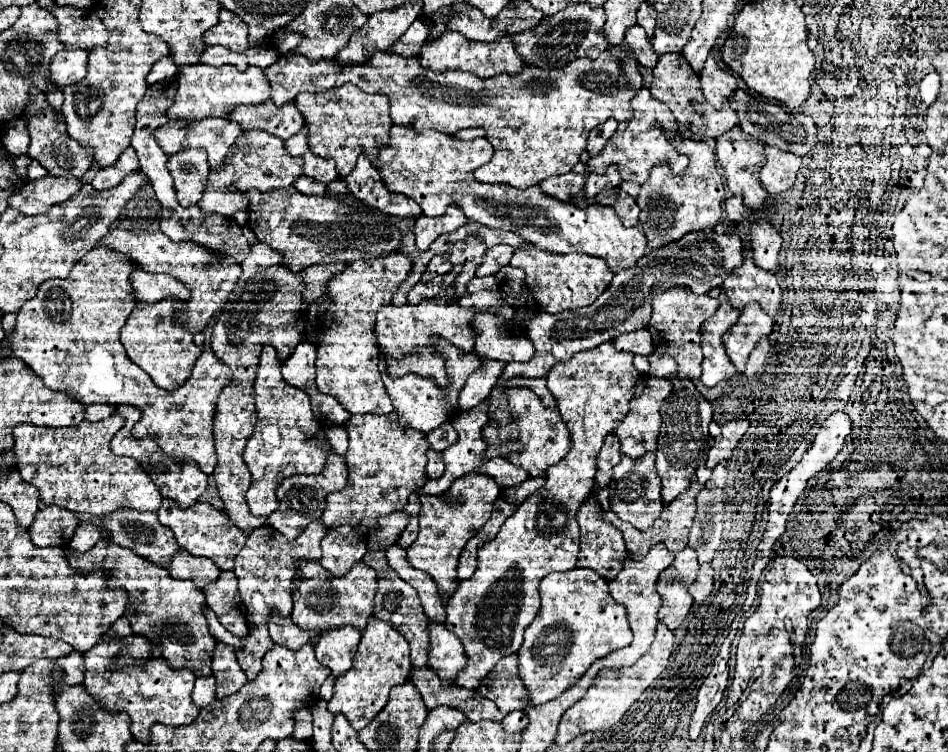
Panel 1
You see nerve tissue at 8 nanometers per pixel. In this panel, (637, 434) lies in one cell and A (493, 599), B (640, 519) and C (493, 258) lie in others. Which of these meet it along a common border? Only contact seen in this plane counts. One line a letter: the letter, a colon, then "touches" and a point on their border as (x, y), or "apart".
A: touches (628, 404)
B: touches (636, 457)
C: apart

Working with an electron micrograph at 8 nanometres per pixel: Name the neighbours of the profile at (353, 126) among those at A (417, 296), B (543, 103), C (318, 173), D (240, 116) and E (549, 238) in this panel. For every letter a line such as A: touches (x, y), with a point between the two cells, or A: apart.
A: apart
B: touches (359, 89)
C: touches (326, 158)
D: touches (299, 112)
E: touches (385, 146)

